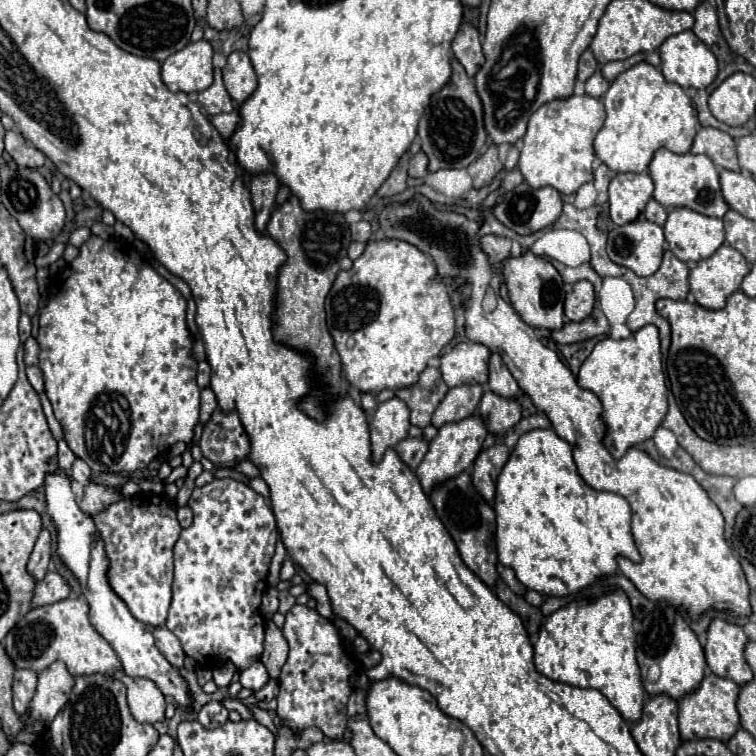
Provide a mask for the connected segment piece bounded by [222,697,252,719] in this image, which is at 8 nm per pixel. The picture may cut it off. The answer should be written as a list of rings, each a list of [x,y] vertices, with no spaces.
[[[224,699],[222,701],[222,705],[228,709],[228,711],[238,711],[240,715],[242,715],[242,719],[250,719],[252,717],[252,713],[246,709],[246,705],[242,703],[242,701],[238,701],[238,699]]]

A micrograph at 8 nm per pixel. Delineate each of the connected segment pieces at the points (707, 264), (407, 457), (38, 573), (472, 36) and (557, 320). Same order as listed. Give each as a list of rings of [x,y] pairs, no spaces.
[[[722,245],[712,257],[698,261],[690,271],[690,291],[698,305],[706,309],[724,309],[728,297],[740,289],[748,271],[750,265],[738,251]]]
[[[406,437],[394,449],[408,467],[416,469],[428,451],[428,441],[424,437]]]
[[[42,529],[38,535],[38,541],[34,545],[34,551],[28,561],[28,569],[34,575],[34,579],[44,579],[50,563],[50,551],[52,551],[52,535],[48,529]]]
[[[462,23],[458,35],[452,41],[452,51],[454,51],[454,57],[466,69],[468,77],[474,79],[478,69],[484,65],[484,53],[482,53],[480,35],[470,23]]]
[[[524,251],[518,257],[508,257],[504,261],[502,269],[504,283],[508,287],[508,297],[516,313],[528,323],[530,327],[544,327],[544,329],[560,329],[564,325],[562,319],[562,305],[564,305],[564,281],[560,273],[554,269],[554,265],[540,257],[534,255],[532,251]]]

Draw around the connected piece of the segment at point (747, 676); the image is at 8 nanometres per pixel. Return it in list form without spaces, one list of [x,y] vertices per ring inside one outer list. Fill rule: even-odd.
[[[714,617],[708,627],[708,639],[704,645],[706,661],[712,673],[728,677],[738,685],[744,685],[752,679],[752,669],[744,659],[746,633],[740,625],[732,625],[724,619]]]

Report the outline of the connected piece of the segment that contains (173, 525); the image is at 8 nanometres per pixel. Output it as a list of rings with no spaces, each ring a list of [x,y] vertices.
[[[140,493],[108,505],[92,515],[92,519],[104,541],[104,551],[110,563],[106,577],[112,591],[126,603],[138,621],[154,627],[164,625],[172,601],[174,545],[182,531],[176,519],[176,505],[164,495]]]

